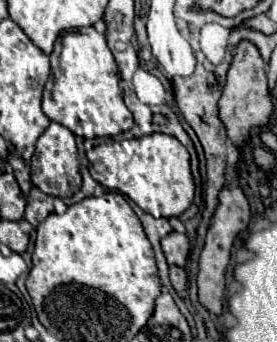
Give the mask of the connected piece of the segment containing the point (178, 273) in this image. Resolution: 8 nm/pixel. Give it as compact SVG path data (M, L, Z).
M171 266L169 276L171 276L171 284L173 284L175 292L183 294L187 290L187 274L185 274L185 270L177 268L177 266Z

